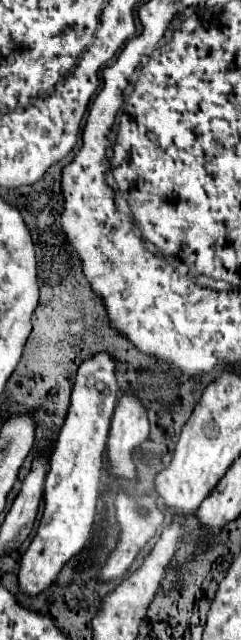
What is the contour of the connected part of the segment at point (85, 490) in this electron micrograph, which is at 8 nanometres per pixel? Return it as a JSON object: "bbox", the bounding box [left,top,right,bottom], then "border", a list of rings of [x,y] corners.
{"bbox":[18,353,118,597],"border":[[[98,353],[84,361],[78,369],[68,417],[50,457],[50,473],[46,475],[44,483],[46,511],[36,537],[20,559],[18,587],[28,597],[36,597],[46,591],[56,581],[60,569],[70,561],[72,555],[84,549],[92,535],[102,485],[102,453],[106,451],[106,437],[116,401],[118,385],[114,377],[114,359],[108,353]]]}

